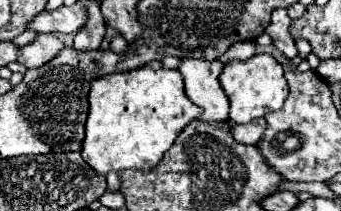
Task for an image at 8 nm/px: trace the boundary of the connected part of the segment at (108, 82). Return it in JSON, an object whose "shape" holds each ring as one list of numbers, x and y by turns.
{"shape":[[161,61,97,77,91,81,89,117,81,155,103,175,121,169,149,171,161,161,181,129,199,117,201,111,203,109,185,95,181,73,165,69]]}

